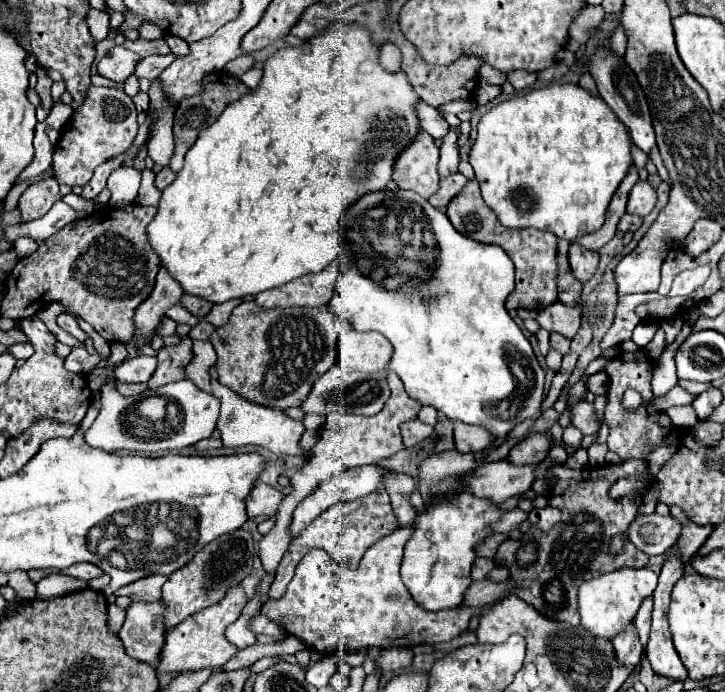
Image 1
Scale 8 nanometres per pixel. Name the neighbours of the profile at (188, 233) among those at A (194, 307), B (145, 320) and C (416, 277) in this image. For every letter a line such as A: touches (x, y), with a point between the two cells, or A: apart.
A: touches (199, 297)
B: touches (173, 278)
C: touches (345, 211)

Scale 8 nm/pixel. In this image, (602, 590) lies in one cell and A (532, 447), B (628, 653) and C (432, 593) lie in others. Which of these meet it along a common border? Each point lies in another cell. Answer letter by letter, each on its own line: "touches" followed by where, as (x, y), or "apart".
A: apart
B: touches (622, 630)
C: apart

